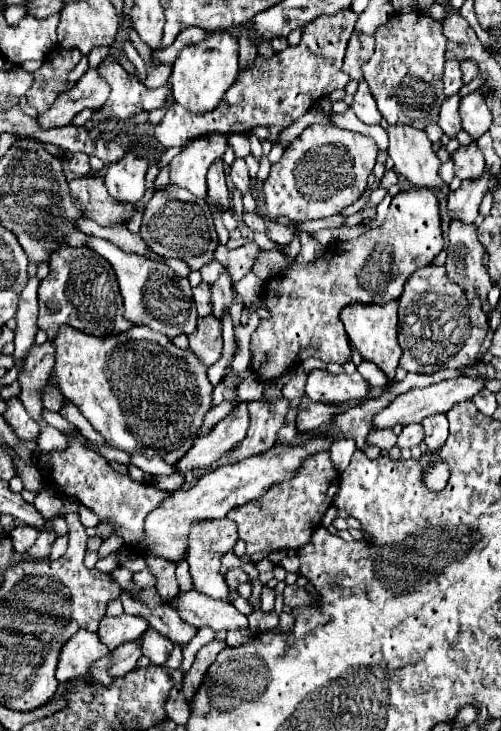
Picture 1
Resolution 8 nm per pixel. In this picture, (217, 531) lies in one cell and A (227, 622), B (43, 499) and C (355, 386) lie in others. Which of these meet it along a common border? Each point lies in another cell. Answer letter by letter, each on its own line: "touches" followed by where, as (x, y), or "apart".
A: touches (210, 596)
B: apart
C: apart

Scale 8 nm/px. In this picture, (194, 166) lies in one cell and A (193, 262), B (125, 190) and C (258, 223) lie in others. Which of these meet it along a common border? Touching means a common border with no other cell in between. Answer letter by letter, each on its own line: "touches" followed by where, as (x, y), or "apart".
A: touches (187, 190)
B: apart
C: apart

